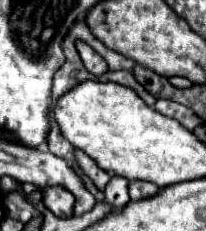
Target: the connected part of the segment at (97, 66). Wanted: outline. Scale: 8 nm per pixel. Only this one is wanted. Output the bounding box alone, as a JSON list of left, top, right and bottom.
[76,41,108,75]

